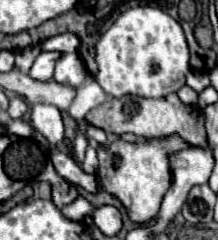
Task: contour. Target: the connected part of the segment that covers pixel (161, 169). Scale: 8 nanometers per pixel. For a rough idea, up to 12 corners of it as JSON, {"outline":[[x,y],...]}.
{"outline":[[177,136],[99,148],[99,184],[137,224],[171,182]]}

